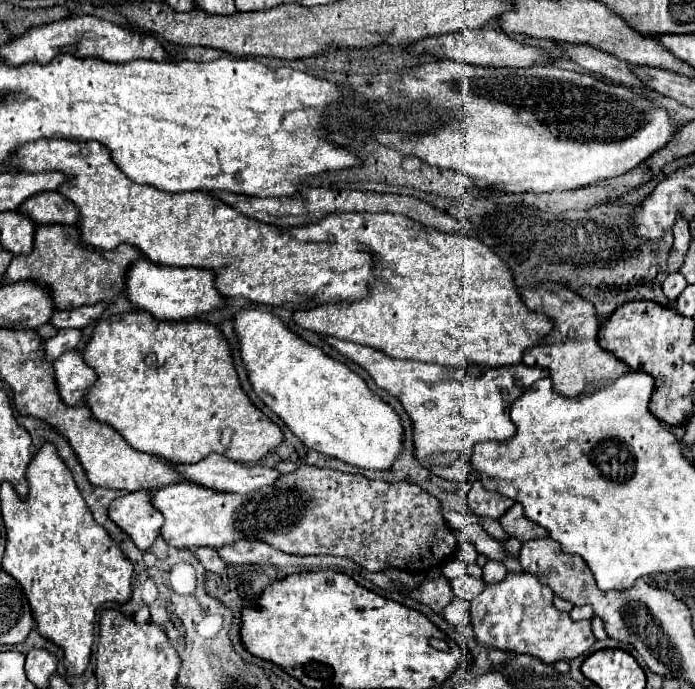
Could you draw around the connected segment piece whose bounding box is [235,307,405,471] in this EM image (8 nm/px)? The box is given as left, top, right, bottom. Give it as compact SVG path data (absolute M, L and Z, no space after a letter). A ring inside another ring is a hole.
M249 307L235 315L235 333L241 343L241 357L249 373L249 381L259 399L279 415L285 425L311 449L341 459L349 465L373 471L387 471L403 451L403 425L395 409L373 393L367 383L353 373L345 363L331 359L319 347L309 345L299 335L291 333L279 317L261 307Z

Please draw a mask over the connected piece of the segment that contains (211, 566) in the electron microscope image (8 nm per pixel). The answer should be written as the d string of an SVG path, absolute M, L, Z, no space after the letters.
M201 547L195 551L197 559L203 563L203 567L211 573L219 573L219 571L225 571L227 569L227 563L217 555L215 549L209 549L209 547Z

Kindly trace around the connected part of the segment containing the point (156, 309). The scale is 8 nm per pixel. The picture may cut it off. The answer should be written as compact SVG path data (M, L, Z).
M141 259L139 263L135 263L135 267L131 267L131 275L127 275L125 293L133 305L139 305L153 317L167 321L197 319L205 313L225 309L225 299L215 287L215 271L211 269L177 269Z

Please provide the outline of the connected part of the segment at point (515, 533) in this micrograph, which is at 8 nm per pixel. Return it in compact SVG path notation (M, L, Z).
M515 503L509 511L505 511L505 515L499 519L499 523L509 537L515 537L519 541L543 539L543 537L549 535L541 525L537 525L531 519L525 517L521 503Z

